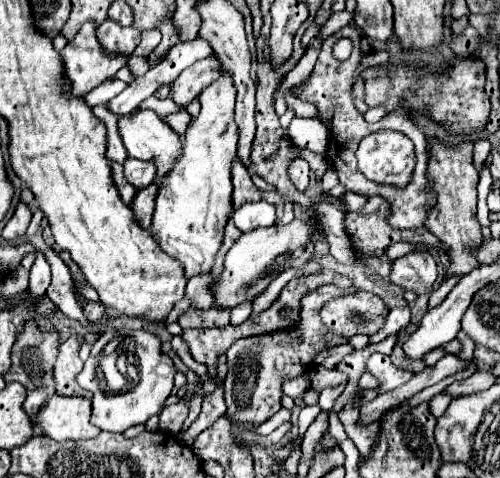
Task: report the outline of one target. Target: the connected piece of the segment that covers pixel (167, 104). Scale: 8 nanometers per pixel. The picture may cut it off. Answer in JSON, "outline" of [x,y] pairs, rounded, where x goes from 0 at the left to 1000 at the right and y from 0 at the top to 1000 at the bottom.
{"outline":[[[310,199],[300,201],[290,207],[274,226],[276,228],[302,228],[312,234],[322,247],[330,247],[338,238],[348,234],[372,230],[372,224],[354,222],[342,207],[336,203],[328,209],[316,207]]]}

